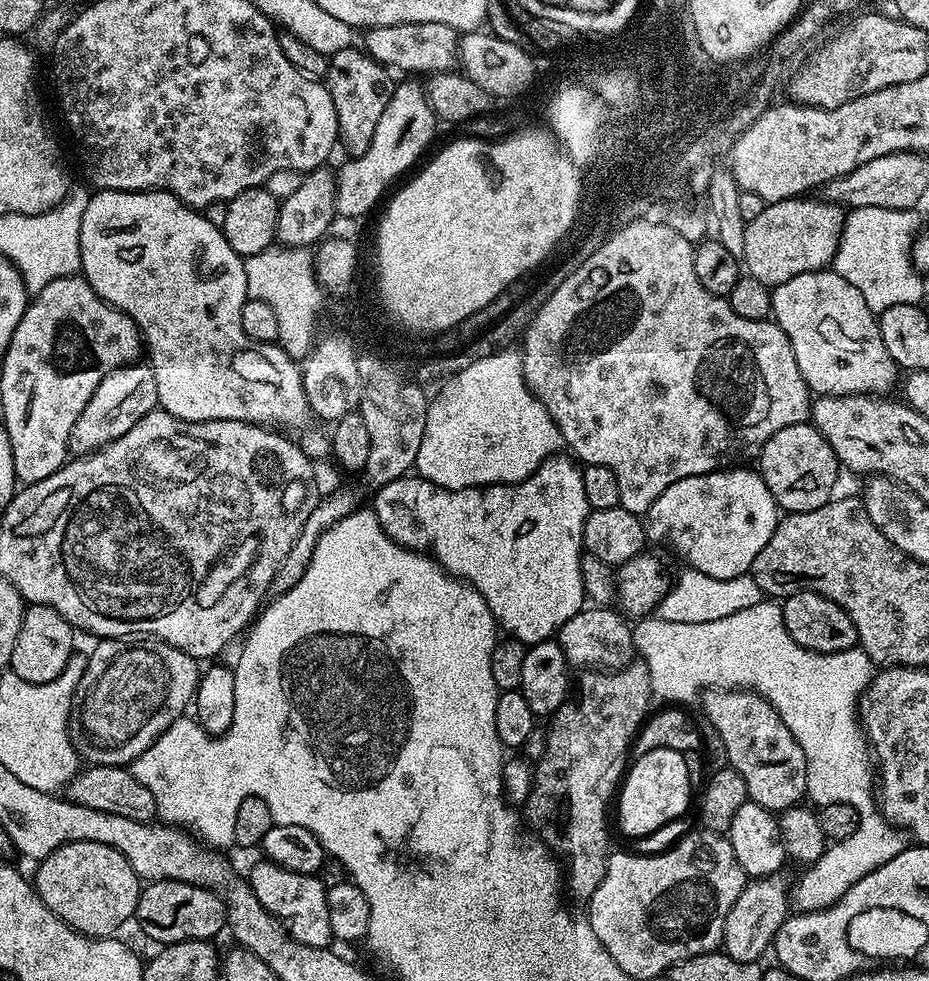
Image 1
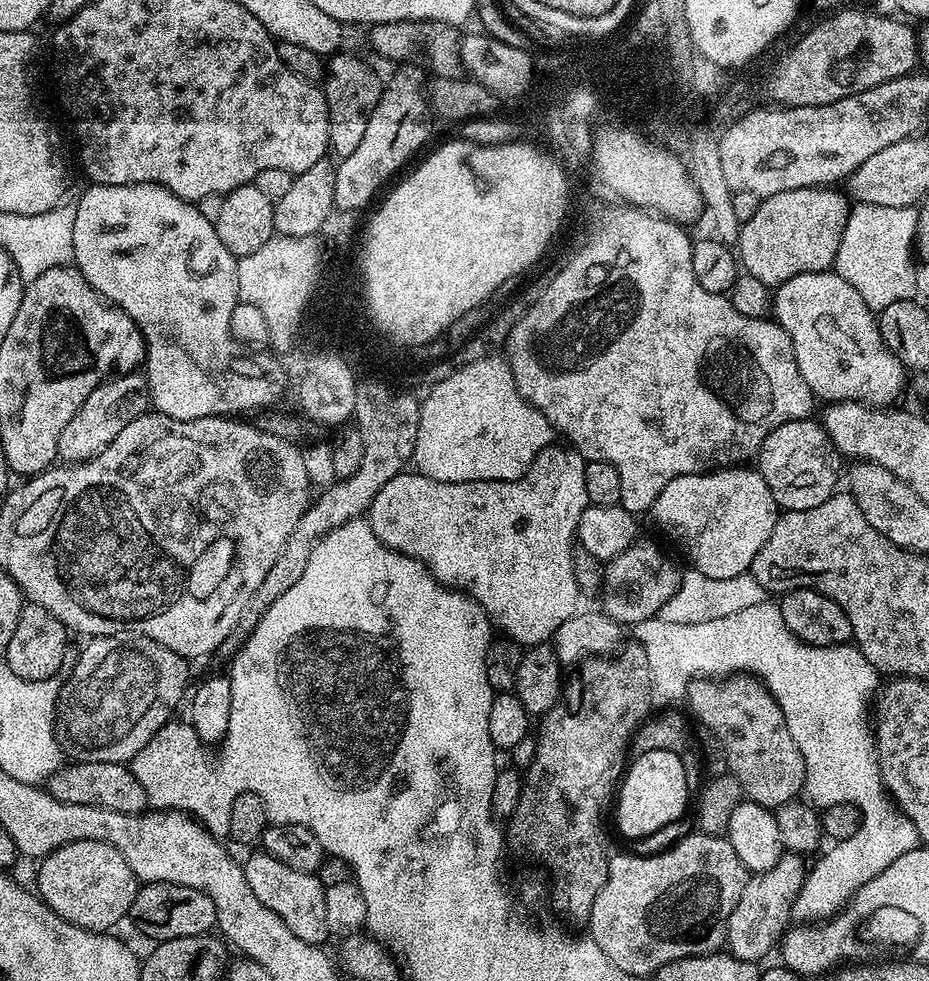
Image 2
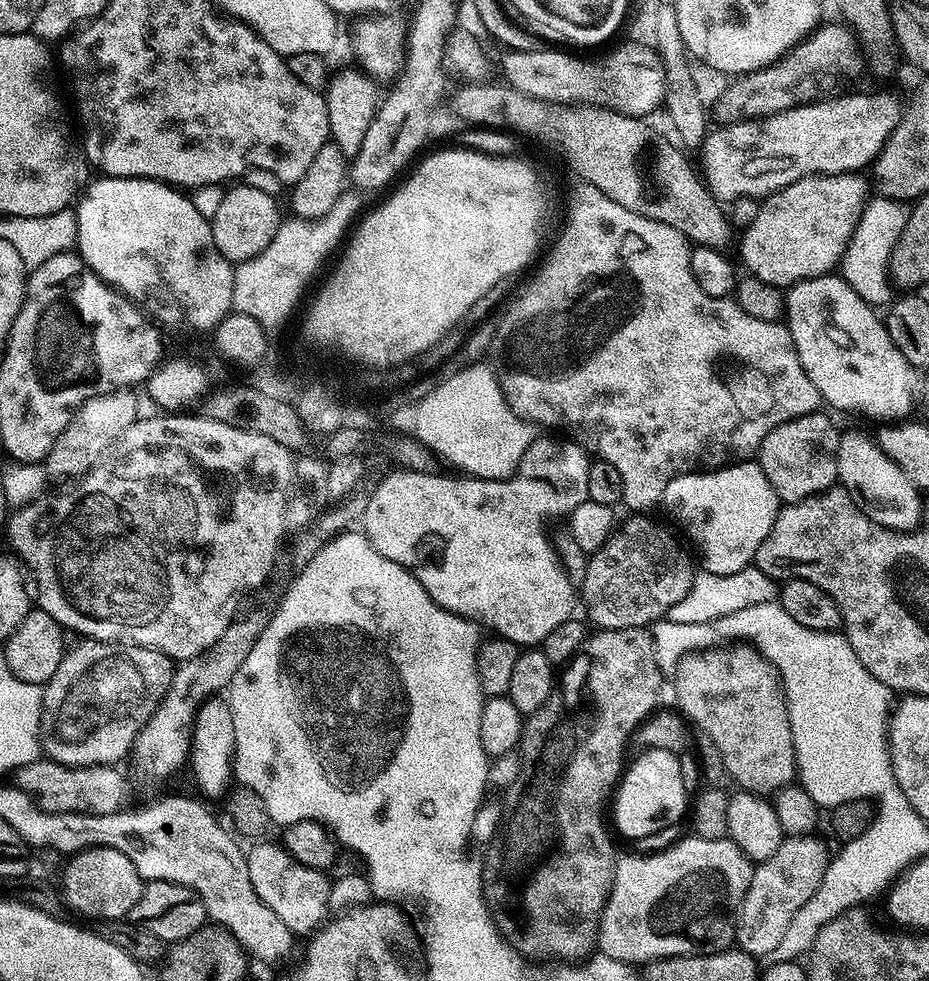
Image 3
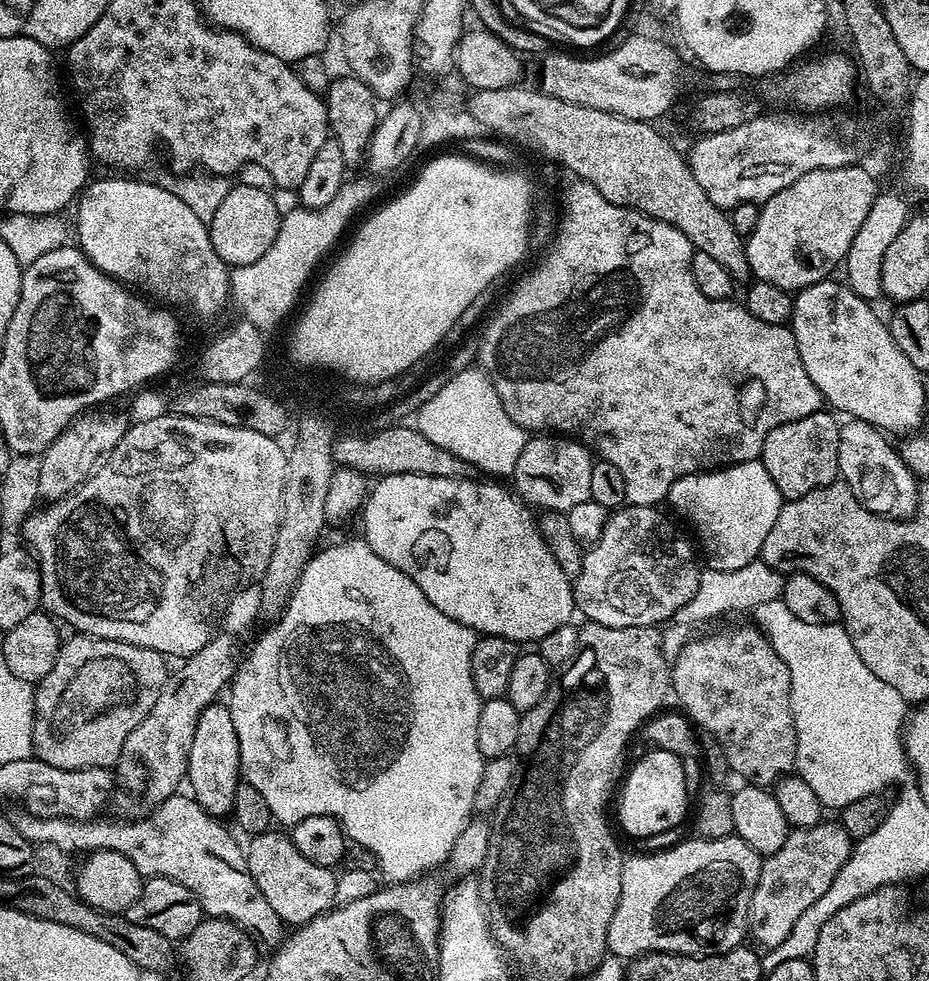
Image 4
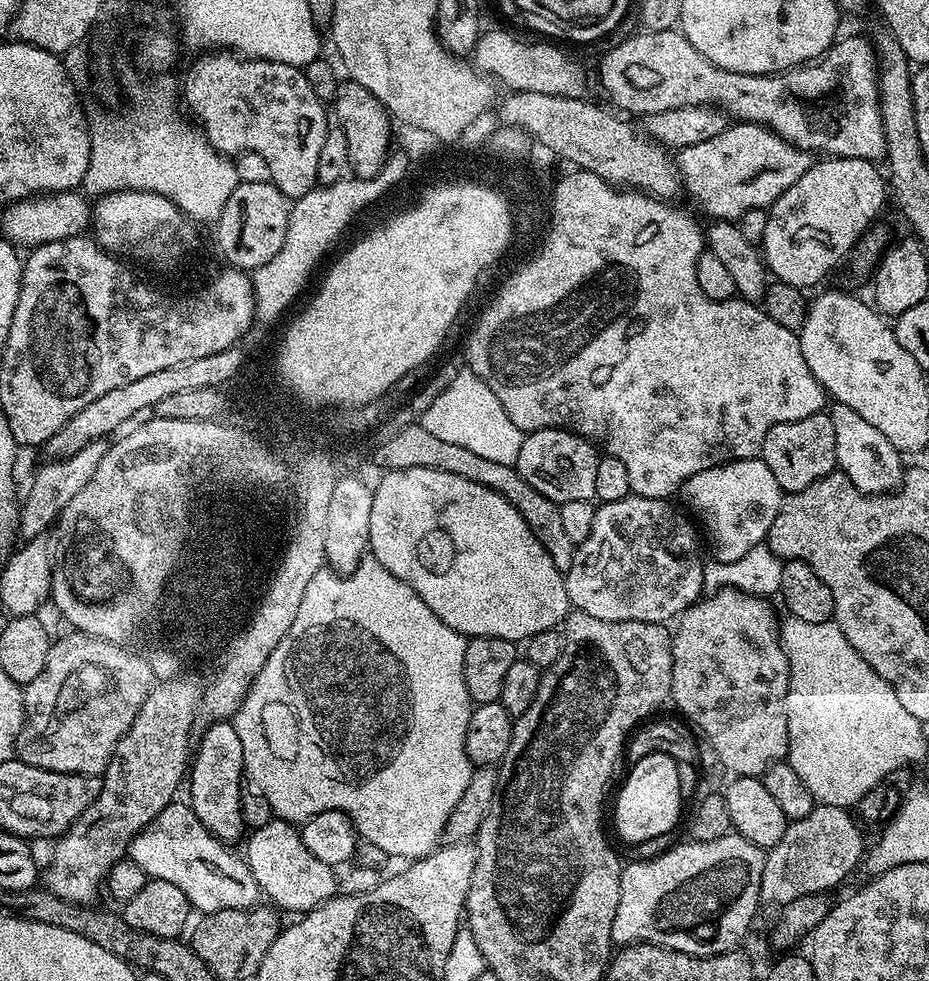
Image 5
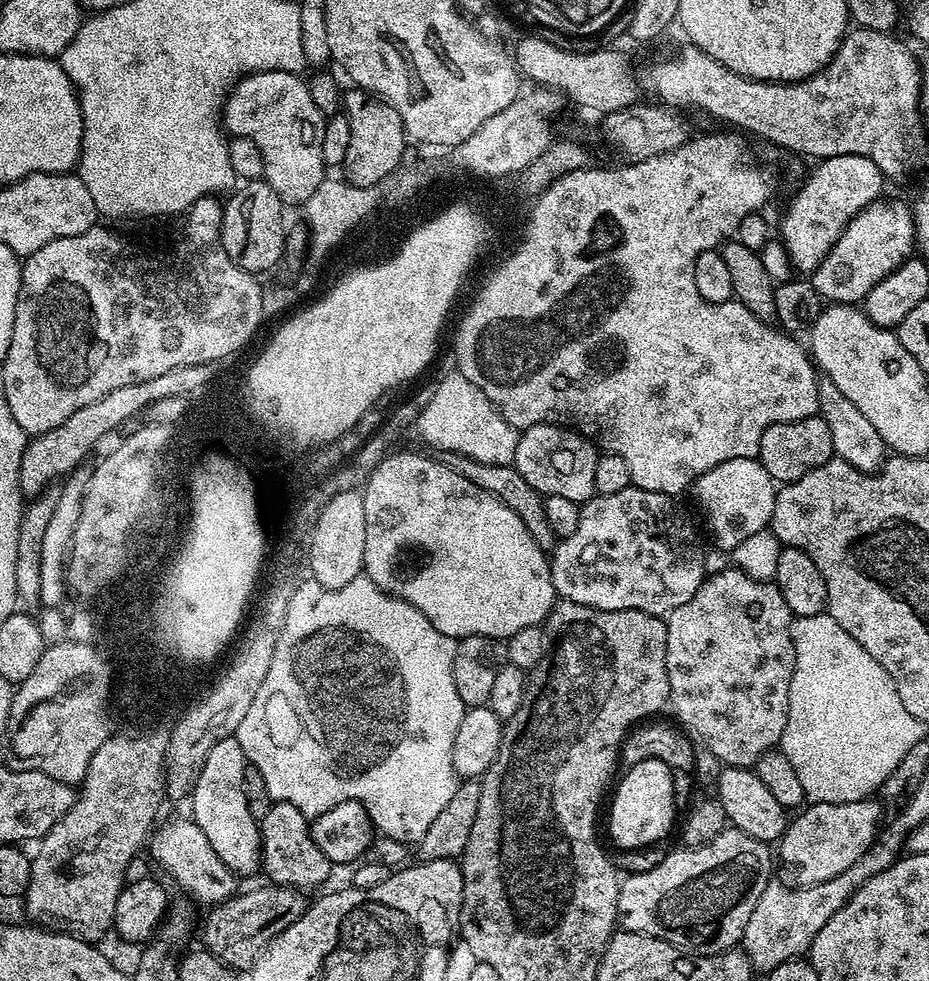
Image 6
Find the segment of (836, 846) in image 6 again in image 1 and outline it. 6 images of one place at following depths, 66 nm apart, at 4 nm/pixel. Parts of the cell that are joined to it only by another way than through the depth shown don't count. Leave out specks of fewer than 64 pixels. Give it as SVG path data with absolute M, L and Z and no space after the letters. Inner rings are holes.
M780 874L762 876L745 883L742 894L738 894L738 902L730 906L730 914L726 914L722 941L723 951L730 958L755 964L767 948L769 951L773 947L782 922L790 915L790 888L784 885L782 877Z

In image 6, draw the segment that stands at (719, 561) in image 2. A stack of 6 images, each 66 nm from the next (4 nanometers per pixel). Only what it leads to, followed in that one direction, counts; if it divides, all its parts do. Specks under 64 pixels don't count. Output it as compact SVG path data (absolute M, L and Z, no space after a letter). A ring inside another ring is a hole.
M734 458L714 466L714 470L706 470L690 489L717 546L723 550L731 550L738 542L746 542L750 534L758 534L771 525L777 491L777 481L766 474L759 459L750 458Z

